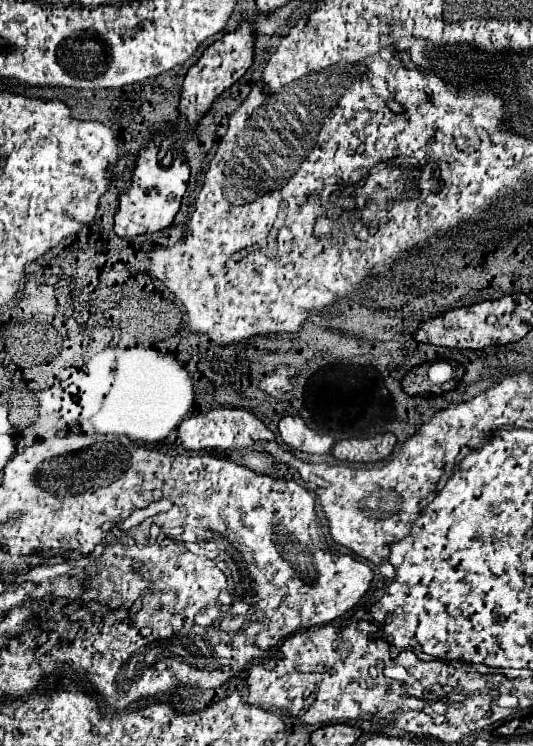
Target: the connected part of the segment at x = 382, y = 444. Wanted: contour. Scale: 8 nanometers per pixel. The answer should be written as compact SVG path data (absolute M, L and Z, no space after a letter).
M380 434L368 440L352 438L352 440L340 440L332 448L332 456L342 462L362 462L372 464L386 460L396 446L394 434Z

